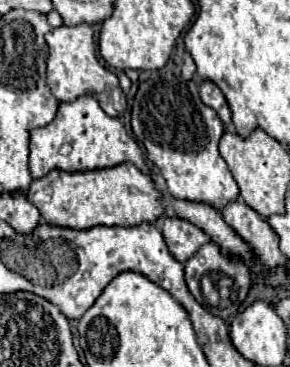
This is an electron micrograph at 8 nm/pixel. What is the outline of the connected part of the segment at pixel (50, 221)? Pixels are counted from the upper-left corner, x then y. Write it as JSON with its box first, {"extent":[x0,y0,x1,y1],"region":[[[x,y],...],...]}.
{"extent":[27,165,251,259],"region":[[[117,165],[113,169],[101,169],[93,173],[61,173],[51,171],[41,179],[35,179],[27,191],[27,199],[39,209],[41,219],[47,225],[53,227],[69,227],[77,231],[85,231],[97,225],[139,225],[143,221],[155,221],[159,215],[173,215],[191,221],[205,233],[209,233],[211,241],[221,245],[223,251],[229,251],[233,255],[239,255],[243,259],[251,259],[251,251],[245,241],[241,241],[233,229],[229,229],[213,207],[191,203],[191,201],[179,201],[179,199],[167,199],[163,193],[155,187],[149,175],[143,175],[135,165]]]}

